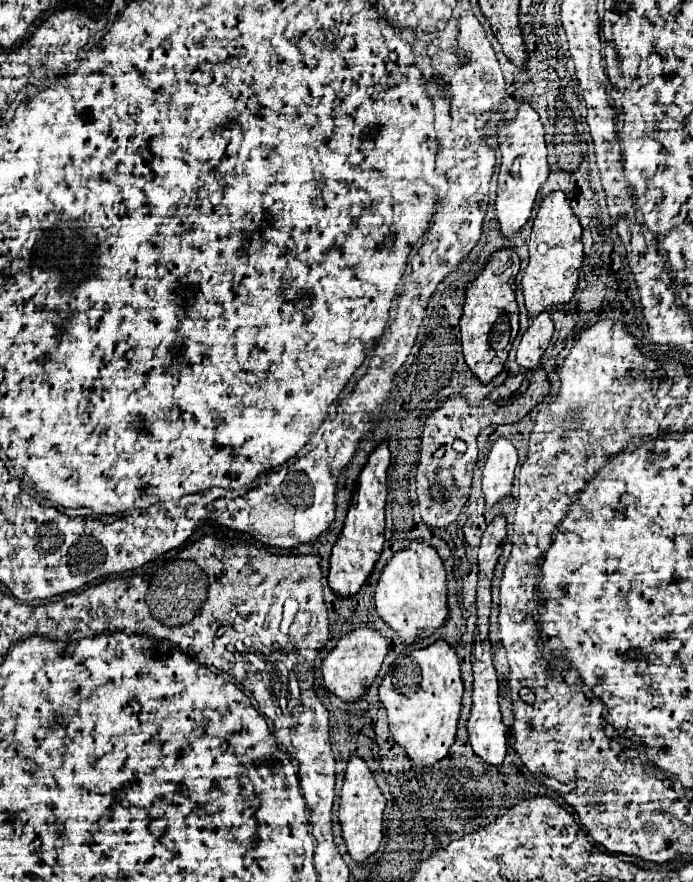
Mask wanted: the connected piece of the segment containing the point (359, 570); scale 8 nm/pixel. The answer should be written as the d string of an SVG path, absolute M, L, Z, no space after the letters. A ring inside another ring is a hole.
M382 443L380 447L374 449L370 455L366 467L362 469L356 485L356 493L352 497L346 523L342 529L342 535L338 537L332 557L330 557L330 575L328 575L328 585L330 589L342 597L354 597L360 587L366 583L370 577L382 547L384 547L384 505L386 505L386 469L390 465L390 451Z

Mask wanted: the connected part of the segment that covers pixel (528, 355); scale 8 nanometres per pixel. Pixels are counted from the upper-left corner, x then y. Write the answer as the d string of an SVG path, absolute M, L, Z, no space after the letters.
M542 313L536 317L536 321L530 325L530 329L522 335L518 353L516 353L516 363L524 369L536 369L546 347L550 345L550 337L554 333L554 325L548 313Z

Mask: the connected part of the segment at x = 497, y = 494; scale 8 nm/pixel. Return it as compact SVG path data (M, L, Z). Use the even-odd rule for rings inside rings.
M500 437L494 443L482 471L484 473L482 493L488 509L512 493L516 463L518 463L518 457L512 441Z

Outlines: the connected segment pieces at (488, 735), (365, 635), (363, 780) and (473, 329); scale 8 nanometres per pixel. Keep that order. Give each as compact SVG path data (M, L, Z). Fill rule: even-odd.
M474 685L474 705L468 719L468 739L472 751L490 765L500 765L506 757L506 727L498 709L498 685Z
M358 625L354 631L344 635L338 641L338 645L322 661L324 687L330 693L334 693L338 699L342 699L344 703L360 701L366 695L366 689L370 689L372 681L378 677L386 653L388 653L386 639L378 631L374 631L372 627Z
M352 757L348 761L346 769L346 779L342 785L342 797L340 797L340 809L338 809L338 823L342 827L342 839L346 843L348 855L356 861L362 863L366 861L372 853L378 851L380 841L382 841L382 821L384 821L384 809L386 809L386 799L380 793L370 769L366 767L366 761L360 757Z
M500 249L492 255L486 269L476 277L476 281L466 289L464 315L460 319L462 329L462 353L470 371L480 383L490 383L504 367L510 345L518 333L518 305L516 305L516 275L520 269L520 259L514 249Z

